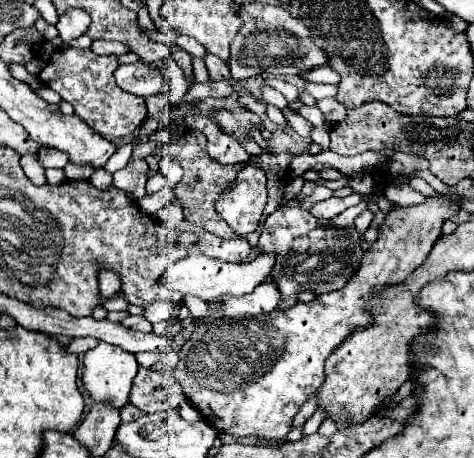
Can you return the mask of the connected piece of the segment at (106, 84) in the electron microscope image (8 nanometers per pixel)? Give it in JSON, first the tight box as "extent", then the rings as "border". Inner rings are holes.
{"extent":[38,47,146,137],"border":[[[64,47],[58,49],[48,65],[38,73],[42,83],[56,93],[62,95],[64,101],[72,103],[76,115],[80,115],[96,133],[102,137],[126,137],[132,135],[146,119],[146,99],[138,95],[130,95],[116,85],[114,69],[118,67],[116,55],[100,57],[90,49],[74,49]]]}

